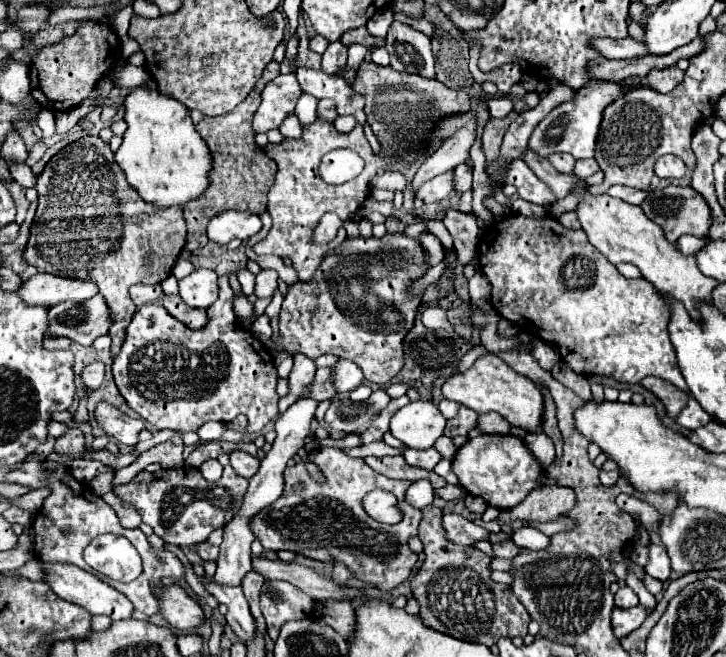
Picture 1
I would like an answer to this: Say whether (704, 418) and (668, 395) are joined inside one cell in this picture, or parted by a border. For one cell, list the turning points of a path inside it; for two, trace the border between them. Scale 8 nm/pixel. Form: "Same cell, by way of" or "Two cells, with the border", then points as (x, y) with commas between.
Two cells, with the border (675, 419), (676, 416), (682, 411), (682, 408), (686, 406), (688, 400), (691, 397)

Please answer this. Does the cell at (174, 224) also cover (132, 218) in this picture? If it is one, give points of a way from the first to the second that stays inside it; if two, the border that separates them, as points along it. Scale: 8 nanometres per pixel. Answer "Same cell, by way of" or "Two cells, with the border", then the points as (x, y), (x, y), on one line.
Same cell, by way of (153, 228)

